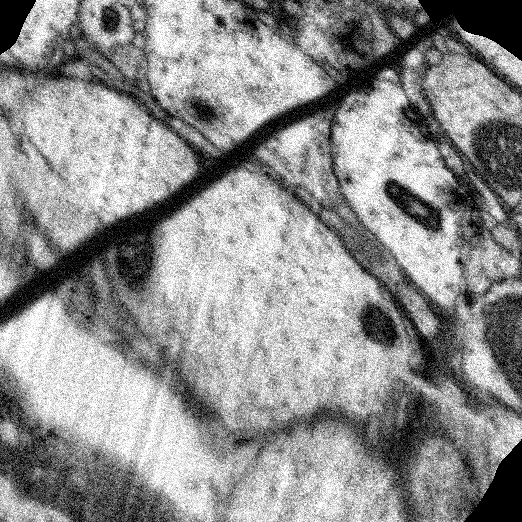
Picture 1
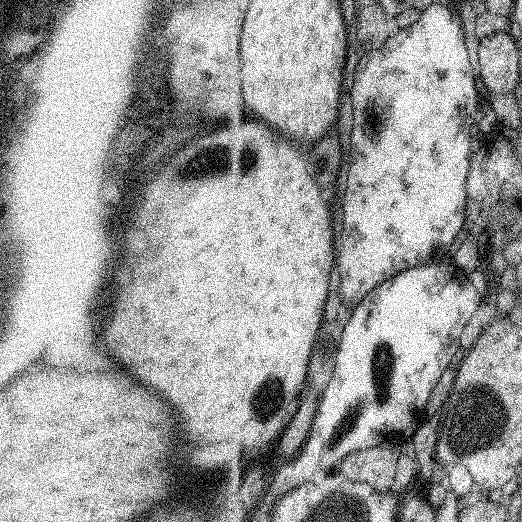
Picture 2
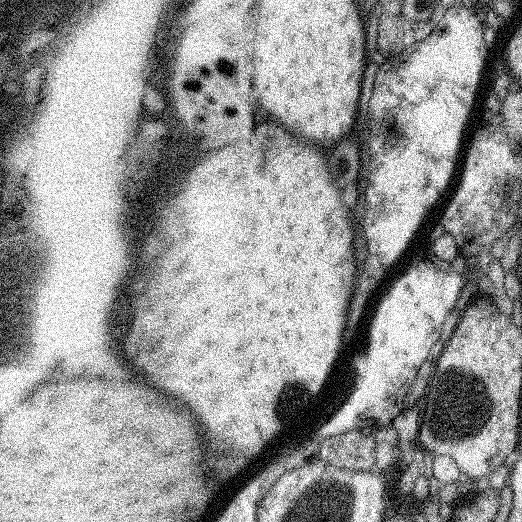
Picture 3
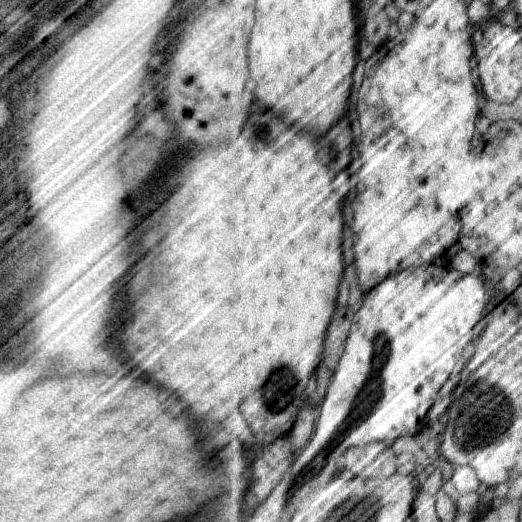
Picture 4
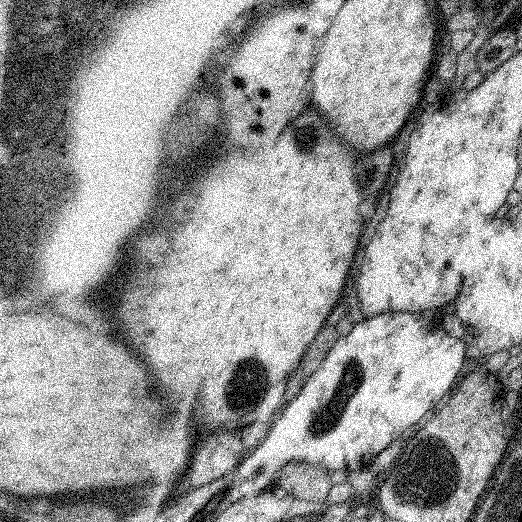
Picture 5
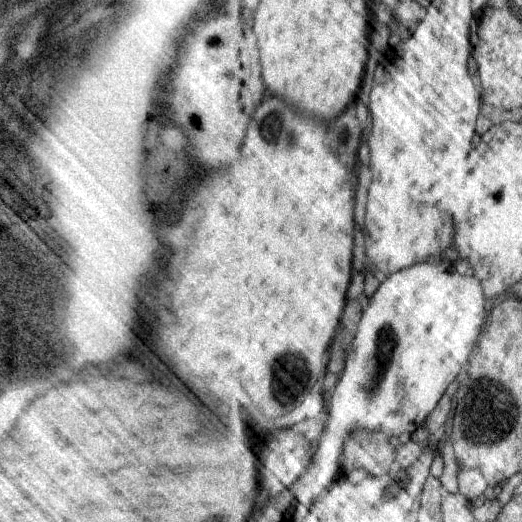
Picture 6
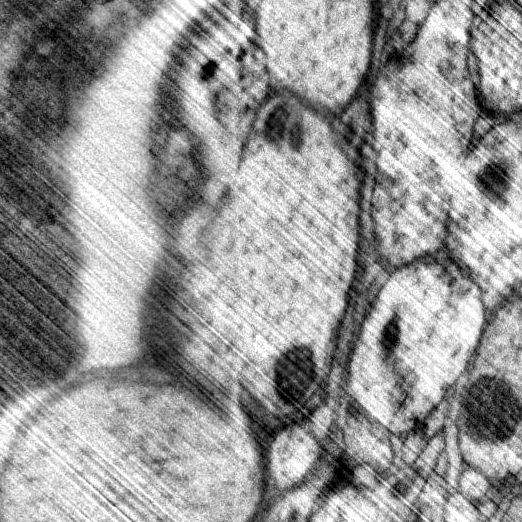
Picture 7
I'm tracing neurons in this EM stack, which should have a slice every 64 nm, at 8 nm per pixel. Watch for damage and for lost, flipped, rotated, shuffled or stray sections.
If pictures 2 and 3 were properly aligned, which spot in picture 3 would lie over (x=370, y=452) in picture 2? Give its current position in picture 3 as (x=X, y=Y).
(x=348, y=438)

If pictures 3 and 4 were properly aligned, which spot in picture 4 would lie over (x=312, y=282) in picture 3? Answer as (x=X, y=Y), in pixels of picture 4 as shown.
(x=298, y=274)

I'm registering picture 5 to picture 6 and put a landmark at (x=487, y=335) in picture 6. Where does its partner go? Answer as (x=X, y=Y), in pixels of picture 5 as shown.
(x=454, y=400)

